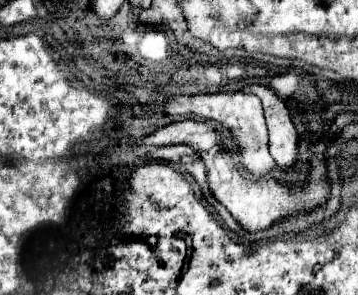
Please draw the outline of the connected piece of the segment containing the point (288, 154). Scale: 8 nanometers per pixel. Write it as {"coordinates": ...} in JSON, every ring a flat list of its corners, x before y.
{"coordinates":[[248,85,244,91,260,97,262,101,268,135,270,135,270,141,268,141,270,155,274,157,276,165,284,171,294,171,294,167,298,165,300,137,294,129,294,123,290,119,290,113,284,101,264,85]]}

